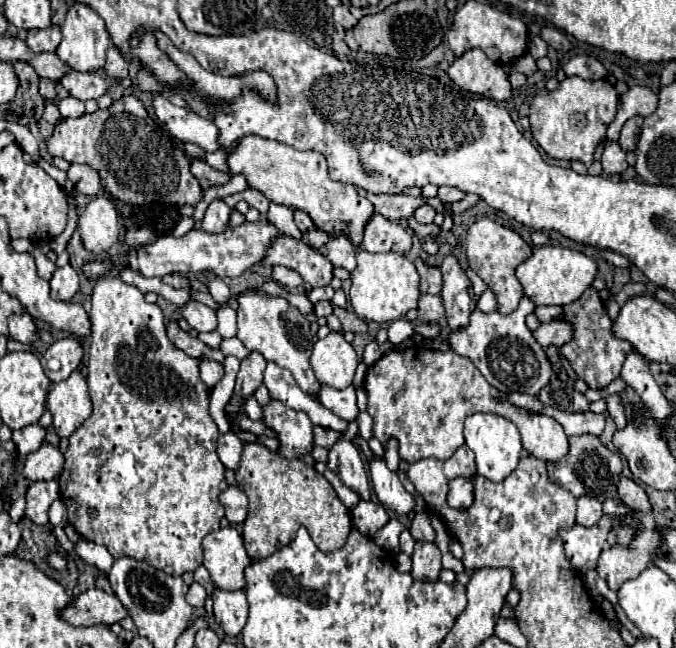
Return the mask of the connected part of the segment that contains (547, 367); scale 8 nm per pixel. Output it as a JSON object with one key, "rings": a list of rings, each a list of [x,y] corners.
{"rings":[[[521,299],[519,309],[501,315],[499,311],[495,313],[481,313],[475,309],[471,313],[471,323],[465,329],[451,331],[441,335],[441,339],[449,341],[453,351],[471,359],[473,365],[481,371],[481,375],[501,393],[527,393],[537,397],[539,391],[549,383],[551,379],[551,363],[545,357],[543,347],[537,343],[533,337],[531,329],[525,325],[525,317],[533,313],[535,305],[529,299]]]}

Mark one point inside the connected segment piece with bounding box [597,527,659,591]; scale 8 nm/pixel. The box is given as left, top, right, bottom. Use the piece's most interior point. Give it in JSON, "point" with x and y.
{"point":[618,564]}

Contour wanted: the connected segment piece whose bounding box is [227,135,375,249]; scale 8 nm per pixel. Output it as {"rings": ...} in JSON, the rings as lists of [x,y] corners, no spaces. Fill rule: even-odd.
{"rings":[[[247,135],[239,141],[239,147],[233,153],[229,153],[227,163],[231,175],[243,173],[247,177],[249,187],[259,189],[269,201],[309,213],[313,223],[329,235],[347,233],[349,241],[359,249],[363,241],[363,229],[367,221],[373,217],[375,209],[367,201],[367,197],[359,195],[355,185],[345,185],[329,177],[327,163],[321,153],[297,151],[279,141]]]}

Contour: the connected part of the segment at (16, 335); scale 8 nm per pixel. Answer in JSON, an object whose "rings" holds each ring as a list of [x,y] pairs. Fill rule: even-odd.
{"rings":[[[25,309],[21,315],[11,315],[9,317],[9,335],[21,343],[35,343],[37,341],[35,319]]]}

